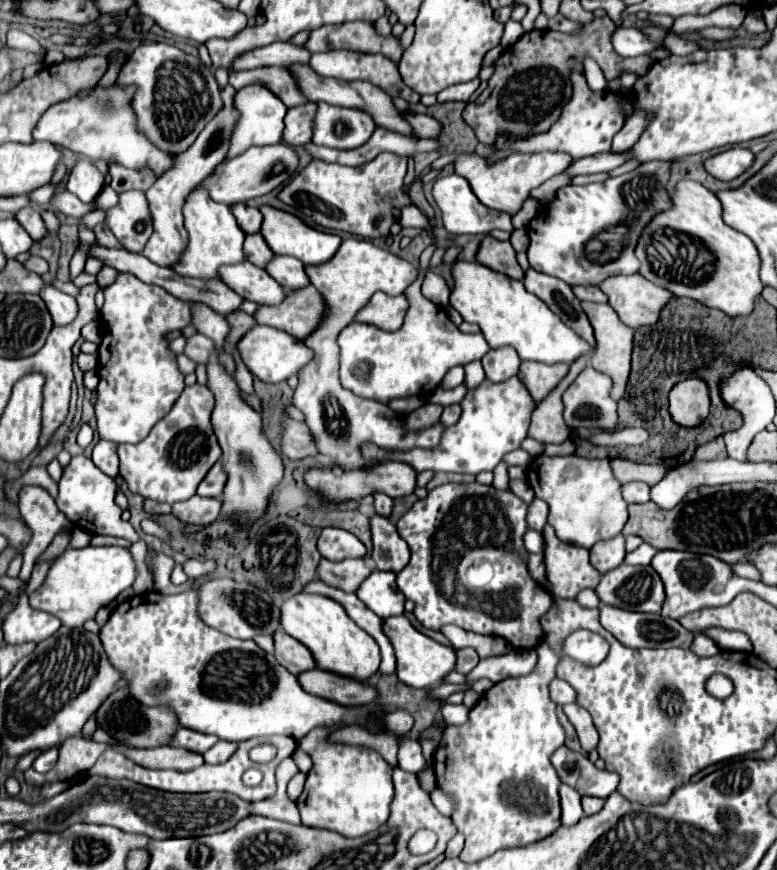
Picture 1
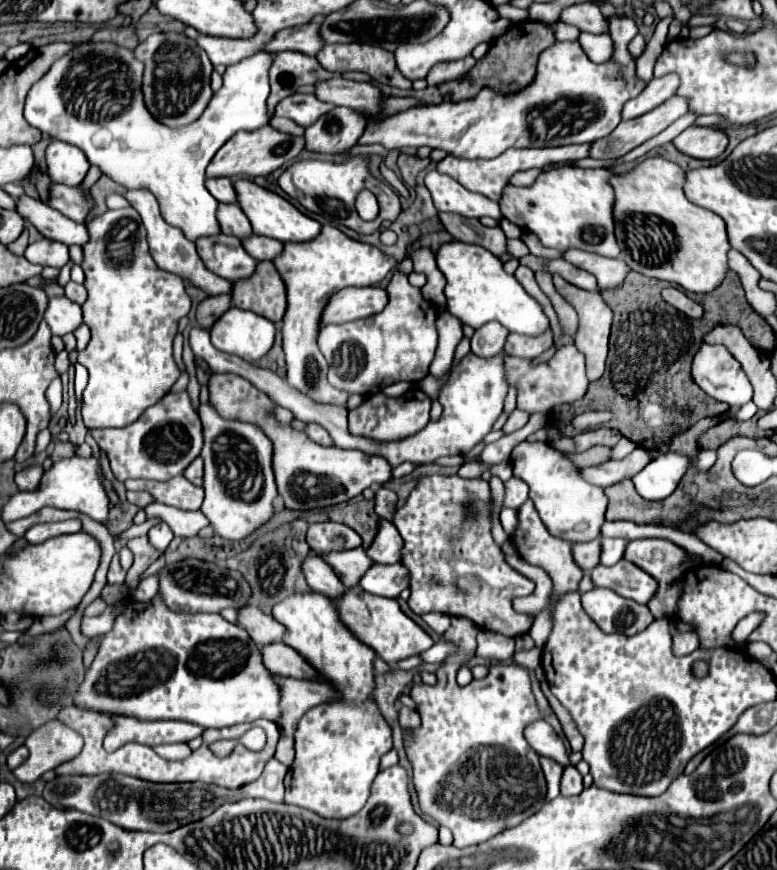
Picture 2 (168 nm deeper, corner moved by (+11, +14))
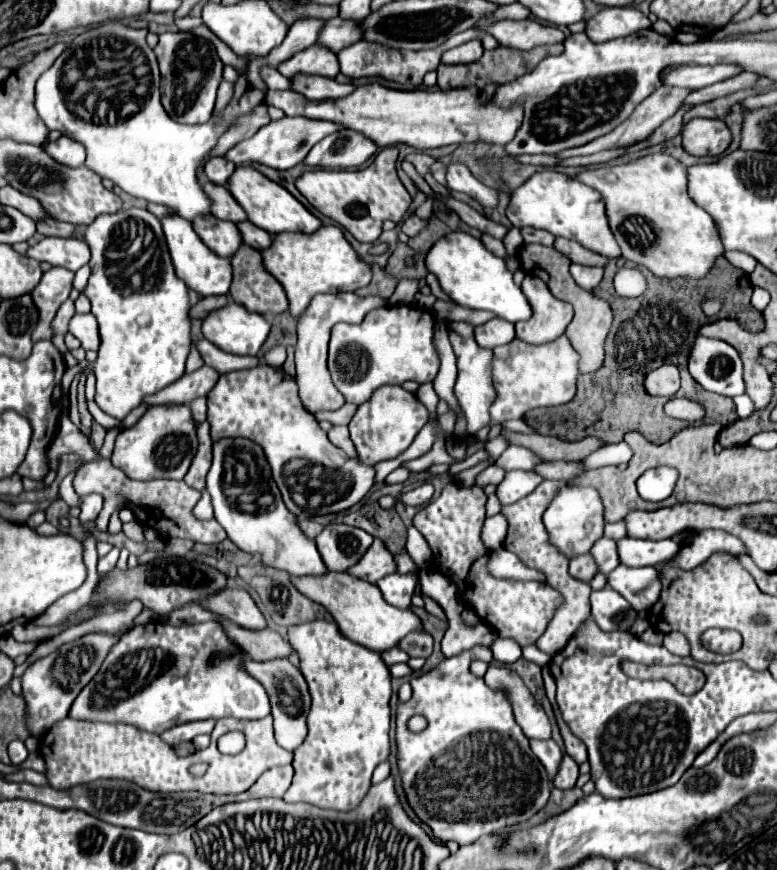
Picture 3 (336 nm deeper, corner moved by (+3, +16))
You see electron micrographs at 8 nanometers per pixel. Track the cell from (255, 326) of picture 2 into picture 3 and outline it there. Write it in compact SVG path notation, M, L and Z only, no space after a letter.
M230 302L226 308L210 312L202 322L202 332L224 352L256 356L270 334L270 322L262 314Z

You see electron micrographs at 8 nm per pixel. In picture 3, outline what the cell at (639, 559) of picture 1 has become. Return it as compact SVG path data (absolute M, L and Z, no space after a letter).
M600 538L594 546L592 546L592 556L600 568L602 574L608 574L612 572L618 564L620 564L620 558L618 558L618 546L616 546L616 540L610 540L610 538Z

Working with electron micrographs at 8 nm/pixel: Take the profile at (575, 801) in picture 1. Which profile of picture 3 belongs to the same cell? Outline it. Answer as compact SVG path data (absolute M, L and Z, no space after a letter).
M530 740L530 746L534 748L534 754L538 756L538 760L544 764L546 772L550 778L554 778L560 770L560 762L562 762L562 750L554 740Z

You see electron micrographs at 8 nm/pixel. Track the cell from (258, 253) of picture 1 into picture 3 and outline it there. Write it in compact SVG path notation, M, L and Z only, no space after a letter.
M206 182L206 192L210 192L210 196L214 196L214 216L218 216L220 220L230 220L234 224L248 220L246 212L242 210L242 206L234 200L234 196L230 194L230 190L226 186L216 186Z

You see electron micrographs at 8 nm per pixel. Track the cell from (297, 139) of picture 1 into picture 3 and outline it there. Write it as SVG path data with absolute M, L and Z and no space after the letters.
M364 84L358 86L348 98L342 100L322 100L322 102L312 102L306 100L302 94L298 92L276 92L270 90L266 94L266 104L276 106L280 110L284 110L286 116L304 116L304 118L316 118L316 120L330 120L336 124L342 124L346 128L354 128L362 134L366 134L370 140L374 140L376 146L384 148L384 146L394 146L398 142L406 142L414 148L438 148L438 146L448 146L448 144L460 144L460 142L468 142L470 138L474 140L484 140L490 144L506 144L506 140L510 140L510 136L514 136L514 132L518 130L518 124L522 122L522 108L494 108L490 102L486 102L484 106L478 104L478 92L474 92L474 88L456 88L454 92L442 92L442 90L392 90L380 84Z

